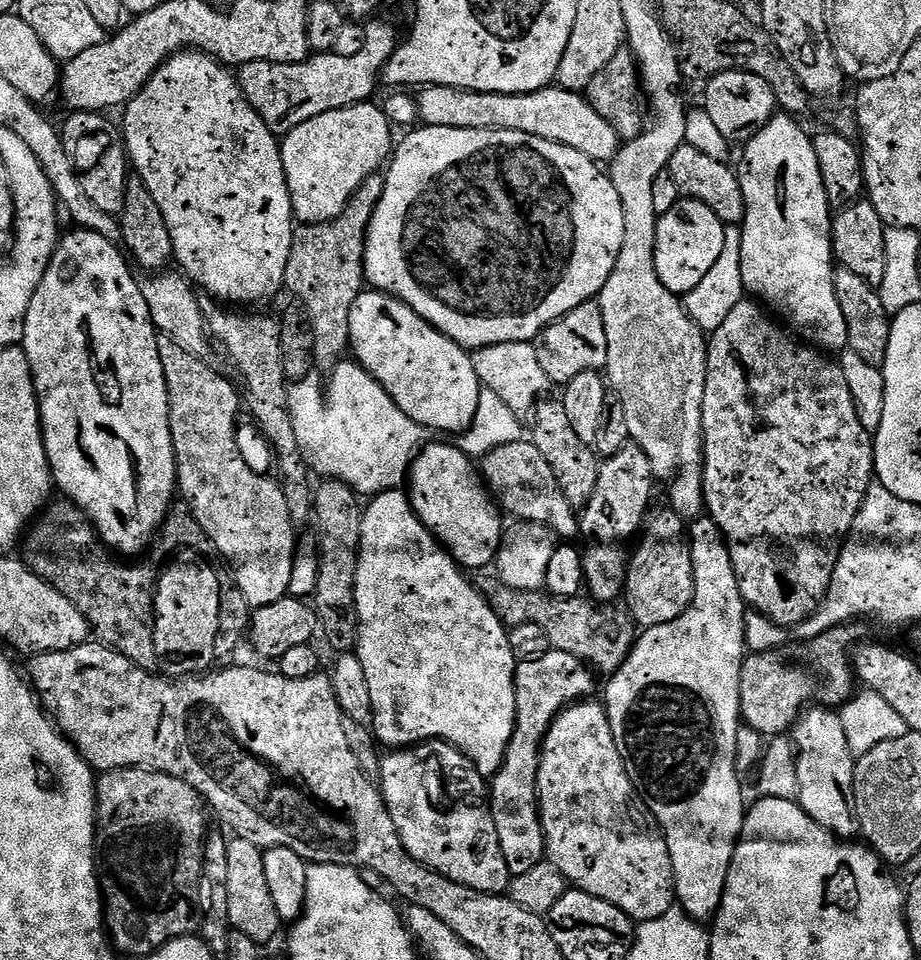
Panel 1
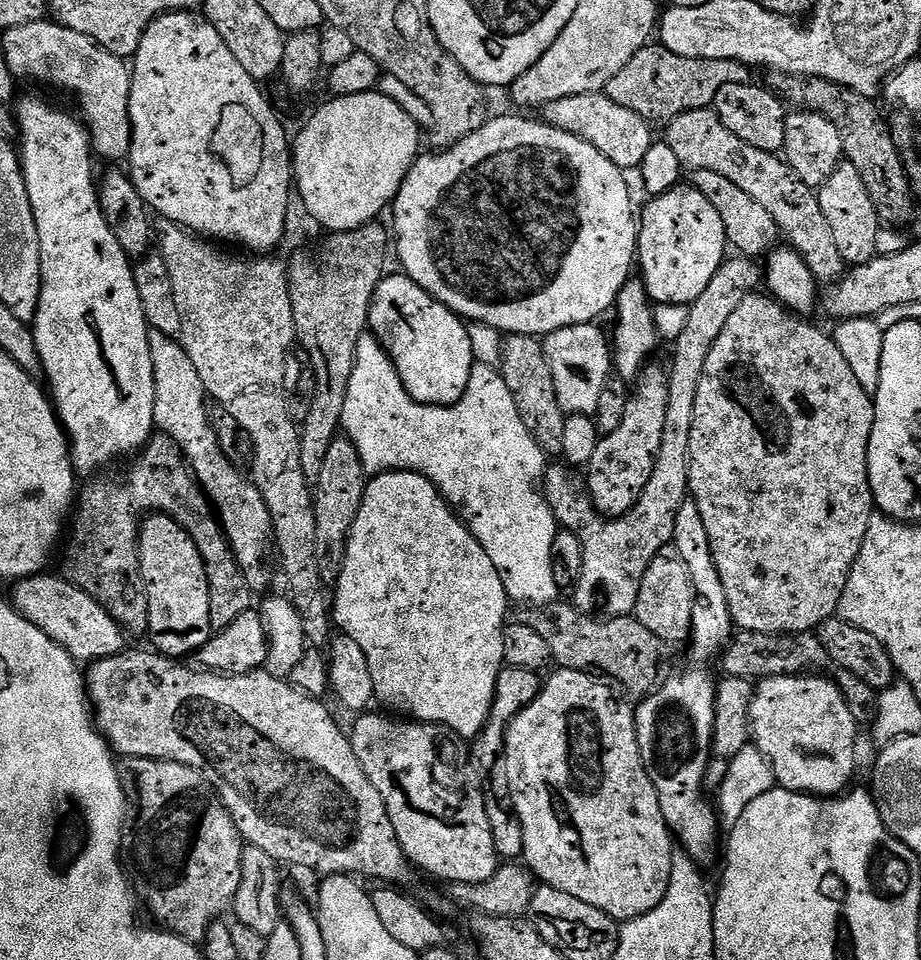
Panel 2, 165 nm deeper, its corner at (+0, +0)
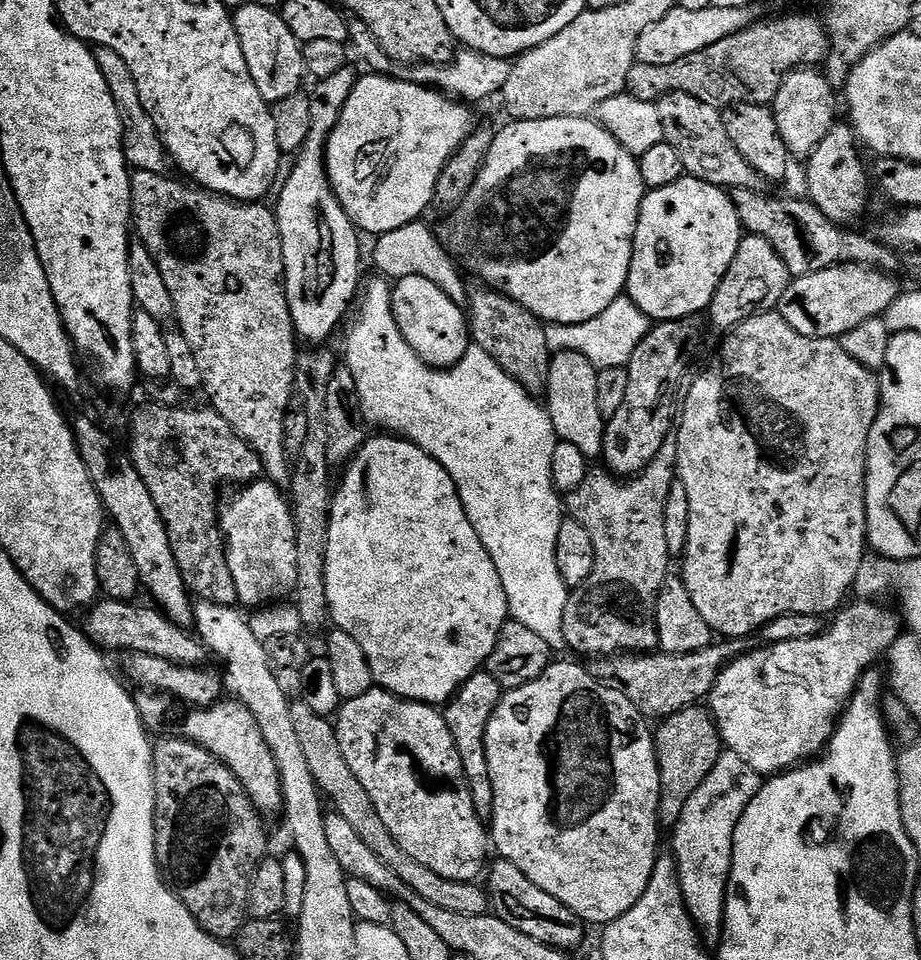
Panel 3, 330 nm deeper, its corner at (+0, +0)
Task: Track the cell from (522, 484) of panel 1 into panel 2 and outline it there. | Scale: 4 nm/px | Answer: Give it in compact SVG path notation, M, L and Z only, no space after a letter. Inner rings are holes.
M739 254L725 259L718 274L710 278L710 286L688 309L686 327L671 345L672 368L668 372L668 426L664 429L662 446L654 466L654 474L641 494L635 508L624 516L609 518L594 506L588 493L588 482L583 471L567 463L553 463L545 471L542 481L544 499L552 507L556 523L565 532L572 532L582 542L582 574L574 589L574 603L582 612L597 618L632 616L636 610L642 578L650 562L660 551L672 544L674 518L682 510L682 502L689 499L688 451L690 426L694 426L694 398L698 398L698 382L706 370L710 349L722 334L730 314L748 295L755 293L762 284L762 268L755 259Z

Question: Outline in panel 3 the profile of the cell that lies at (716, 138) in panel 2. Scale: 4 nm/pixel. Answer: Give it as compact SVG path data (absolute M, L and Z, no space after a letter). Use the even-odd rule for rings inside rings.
M681 91L660 97L657 104L665 143L674 146L687 175L726 190L759 189L760 177L730 142L730 136L726 134L723 113L719 109L708 103L699 102L692 95L682 94Z

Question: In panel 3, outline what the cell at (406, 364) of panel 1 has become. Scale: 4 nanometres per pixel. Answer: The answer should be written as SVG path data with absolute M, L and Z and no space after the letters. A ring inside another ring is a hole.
M402 277L392 284L392 313L398 330L402 330L402 338L410 342L414 354L430 368L453 368L470 347L465 311L426 278Z

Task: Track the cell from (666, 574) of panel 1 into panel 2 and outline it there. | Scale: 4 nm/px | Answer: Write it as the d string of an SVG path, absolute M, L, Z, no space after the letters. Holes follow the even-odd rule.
M669 546L655 556L642 578L642 590L638 594L634 619L642 622L642 626L663 640L665 645L680 644L683 640L685 643L692 635L695 601L696 591L690 582L690 570L675 546Z

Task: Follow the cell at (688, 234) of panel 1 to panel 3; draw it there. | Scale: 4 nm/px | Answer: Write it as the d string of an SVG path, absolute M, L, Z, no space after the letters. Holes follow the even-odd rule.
M687 174L678 182L670 182L670 186L651 189L640 207L636 237L632 240L632 257L626 285L628 299L653 322L681 320L700 314L703 308L711 309L718 286L730 262L734 262L734 254L738 254L741 239L738 210L725 189Z

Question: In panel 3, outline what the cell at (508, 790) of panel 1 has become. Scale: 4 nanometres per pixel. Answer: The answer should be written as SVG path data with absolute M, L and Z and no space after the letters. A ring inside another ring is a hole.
M487 670L475 672L467 682L456 691L455 696L448 701L443 709L444 721L450 726L450 734L454 738L454 746L458 750L458 754L462 758L462 770L464 771L464 779L468 782L468 789L472 791L472 801L474 802L474 810L481 818L491 817L492 806L494 802L494 794L490 786L490 770L486 766L486 726L490 722L490 718L494 714L494 710L498 706L502 689L500 683L494 679Z

